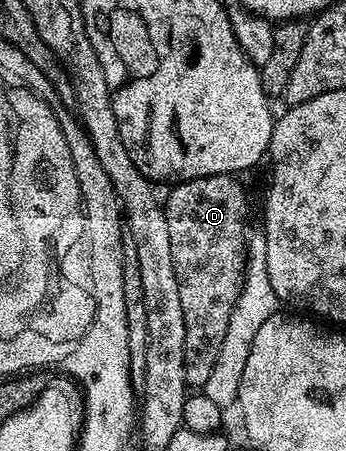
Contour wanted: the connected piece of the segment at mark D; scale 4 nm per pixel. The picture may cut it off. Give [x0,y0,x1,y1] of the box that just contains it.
[163,175,248,389]

